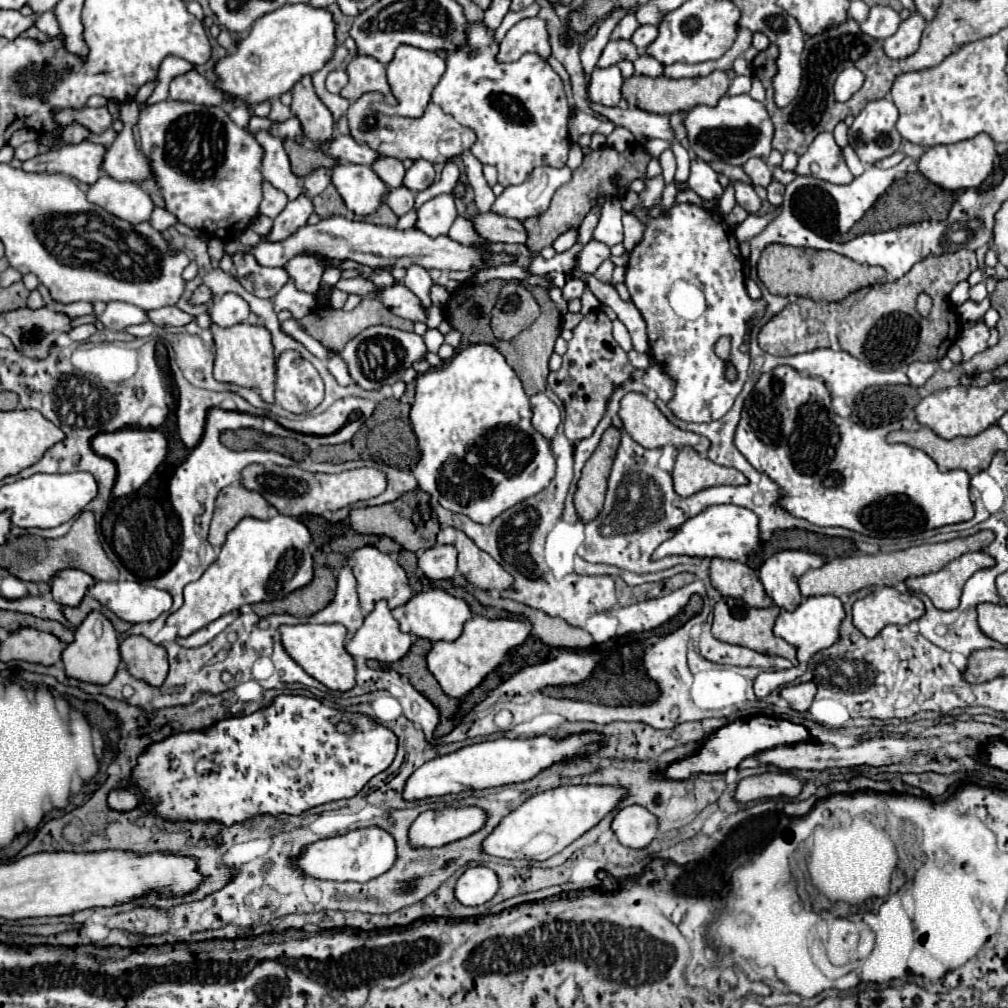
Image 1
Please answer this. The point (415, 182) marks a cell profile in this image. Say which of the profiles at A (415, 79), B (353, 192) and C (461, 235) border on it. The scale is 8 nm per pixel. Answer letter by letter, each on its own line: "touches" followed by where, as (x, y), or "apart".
A: apart
B: apart
C: apart

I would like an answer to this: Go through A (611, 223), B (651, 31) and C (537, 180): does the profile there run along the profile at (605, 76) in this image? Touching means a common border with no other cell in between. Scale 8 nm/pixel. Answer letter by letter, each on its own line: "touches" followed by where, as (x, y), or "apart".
A: apart
B: apart
C: apart

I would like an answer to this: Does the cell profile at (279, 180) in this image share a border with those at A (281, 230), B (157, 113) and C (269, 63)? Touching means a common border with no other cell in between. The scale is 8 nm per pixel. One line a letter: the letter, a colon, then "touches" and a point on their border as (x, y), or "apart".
A: touches (298, 195)
B: touches (261, 156)
C: apart

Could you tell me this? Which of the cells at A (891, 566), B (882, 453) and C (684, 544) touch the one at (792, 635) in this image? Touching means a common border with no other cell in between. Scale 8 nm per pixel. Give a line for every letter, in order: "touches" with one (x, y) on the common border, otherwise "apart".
A: touches (823, 594)
B: apart
C: apart

